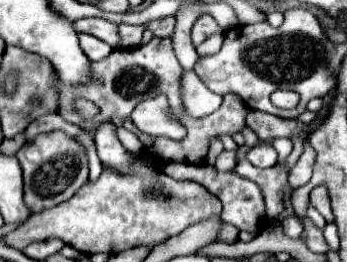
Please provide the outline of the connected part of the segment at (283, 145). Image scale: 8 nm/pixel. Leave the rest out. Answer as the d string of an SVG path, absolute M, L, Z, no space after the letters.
M275 139L275 141L273 141L273 147L275 147L275 151L279 153L279 161L277 161L275 167L287 167L287 157L289 157L289 153L291 153L291 149L293 149L291 139Z

